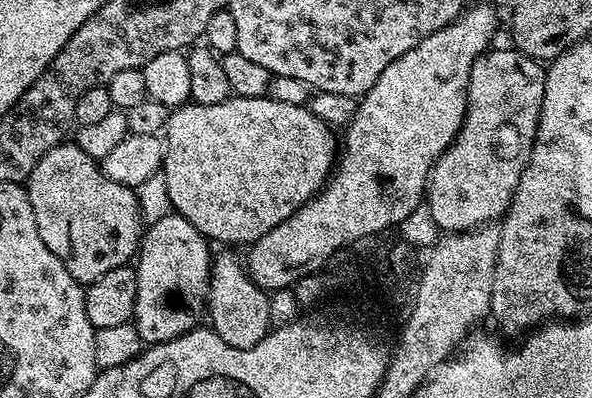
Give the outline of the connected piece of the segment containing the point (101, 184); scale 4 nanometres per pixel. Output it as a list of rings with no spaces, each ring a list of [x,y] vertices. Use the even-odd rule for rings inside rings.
[[[63,141],[48,149],[48,153],[36,161],[24,186],[32,205],[32,213],[36,213],[36,225],[40,229],[40,237],[44,237],[44,245],[48,245],[48,249],[60,257],[64,269],[72,273],[77,283],[95,283],[104,277],[104,273],[112,273],[112,269],[127,266],[135,258],[144,234],[135,188],[112,181],[112,177],[102,172],[99,160],[88,157],[88,153],[84,153],[84,149],[80,149],[77,143]]]

